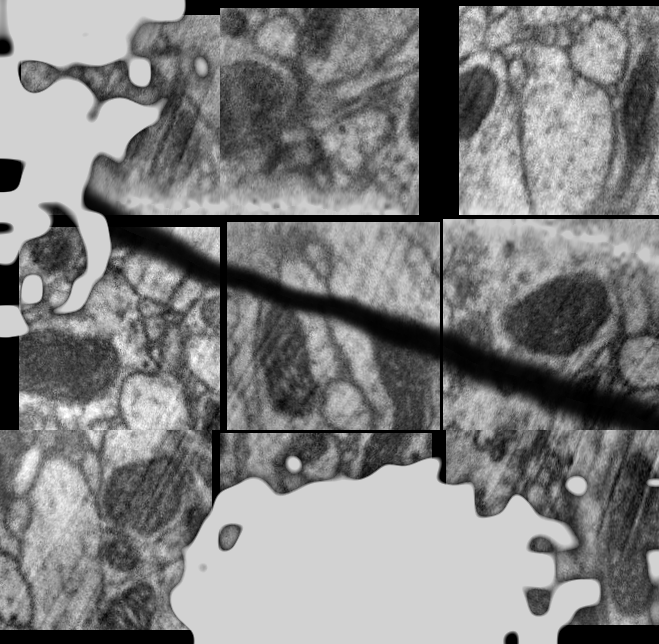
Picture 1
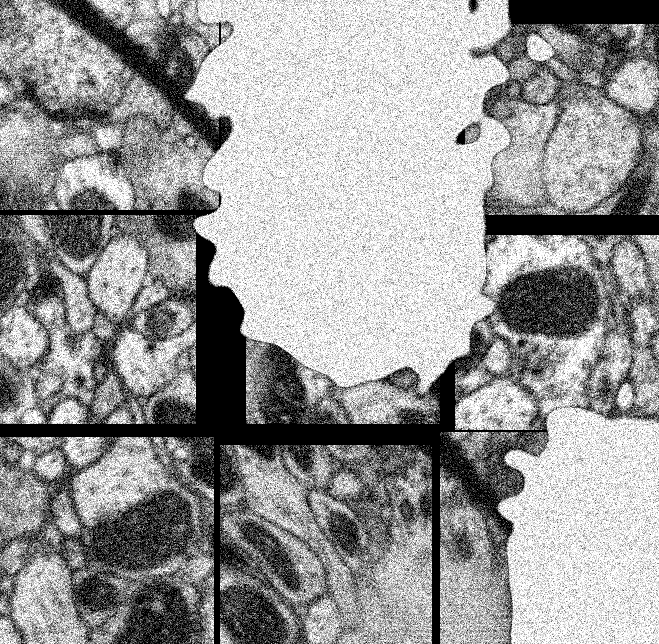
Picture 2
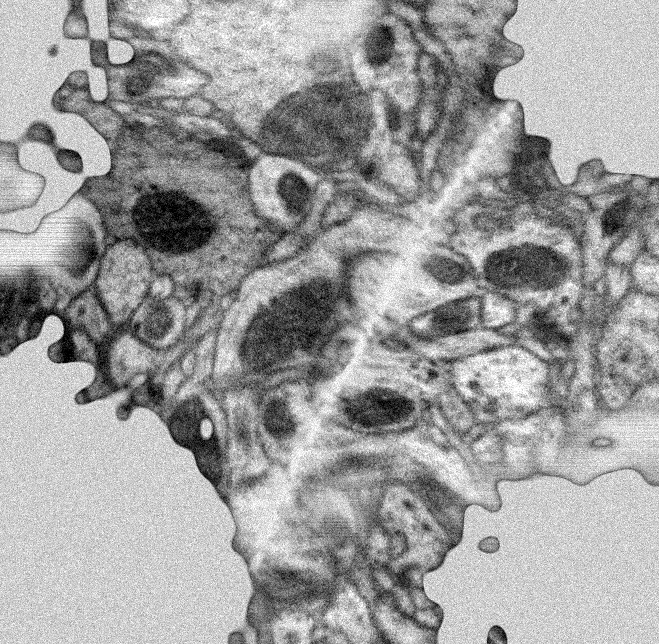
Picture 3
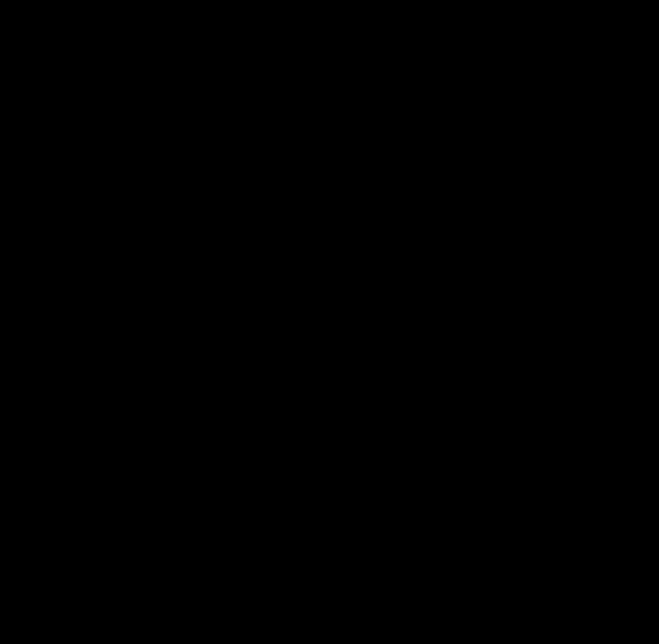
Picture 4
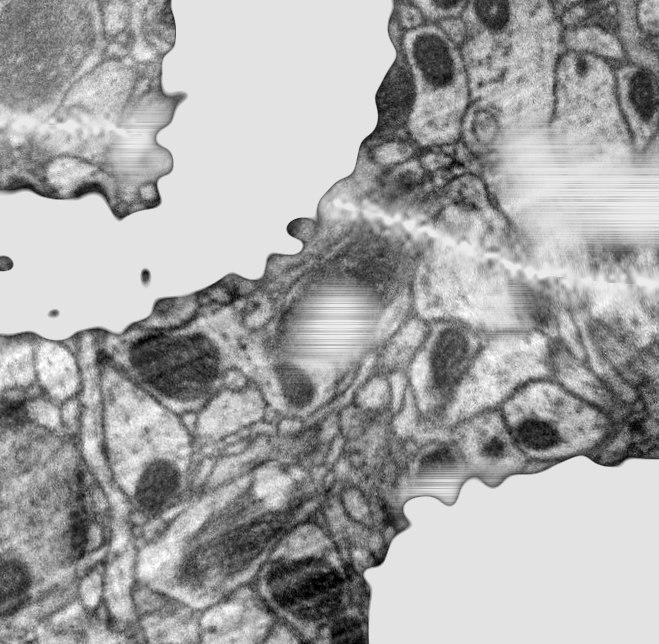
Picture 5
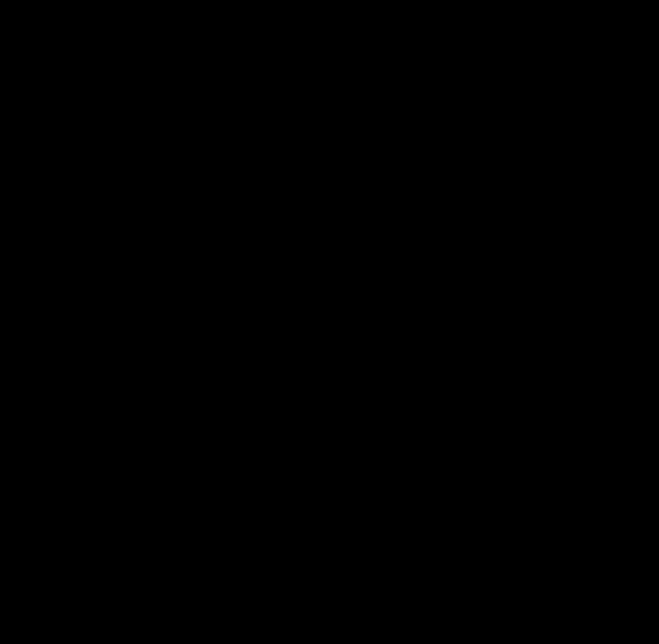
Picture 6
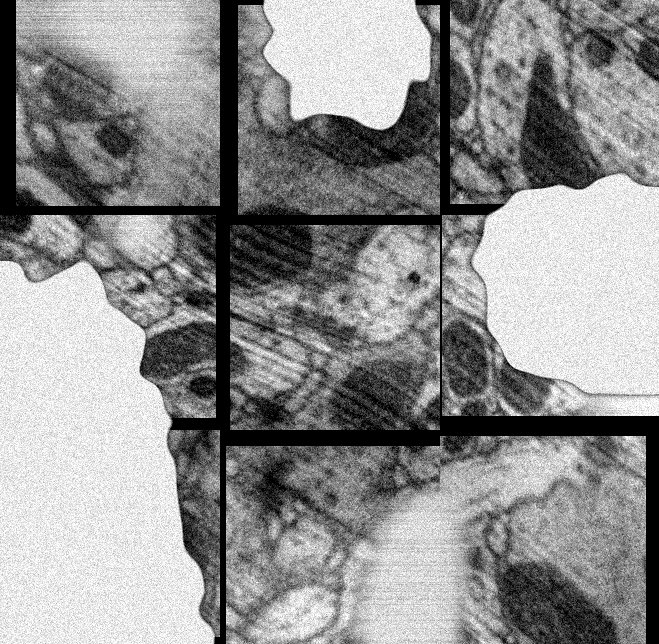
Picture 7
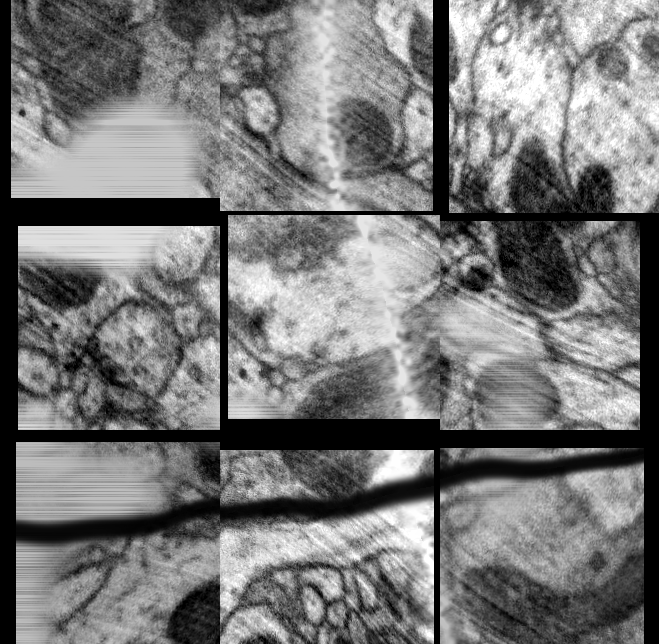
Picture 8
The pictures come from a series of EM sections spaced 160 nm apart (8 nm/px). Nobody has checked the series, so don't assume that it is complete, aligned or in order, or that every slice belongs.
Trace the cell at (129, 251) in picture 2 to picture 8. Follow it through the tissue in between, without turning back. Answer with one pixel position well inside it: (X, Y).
(181, 250)

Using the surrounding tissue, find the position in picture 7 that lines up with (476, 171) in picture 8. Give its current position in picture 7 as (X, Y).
(488, 134)

